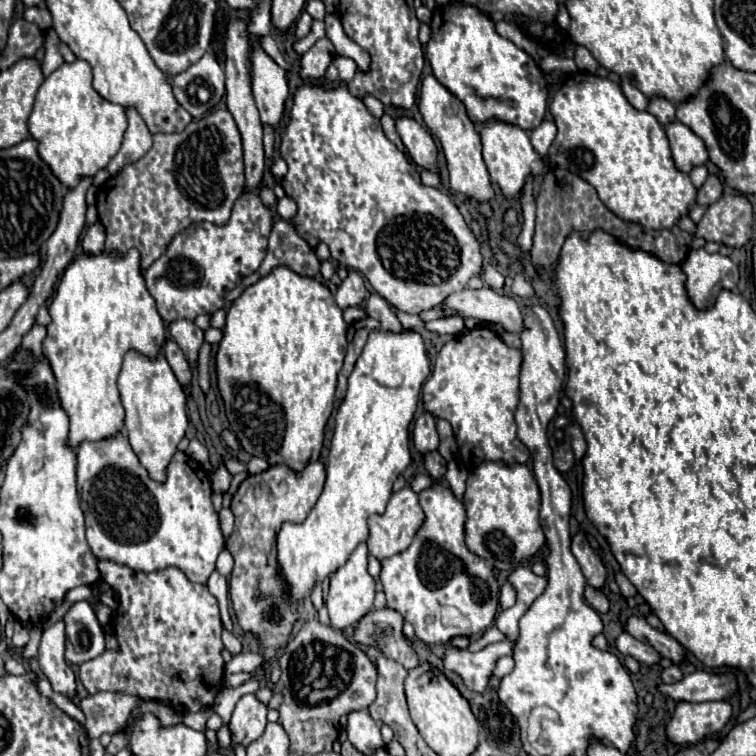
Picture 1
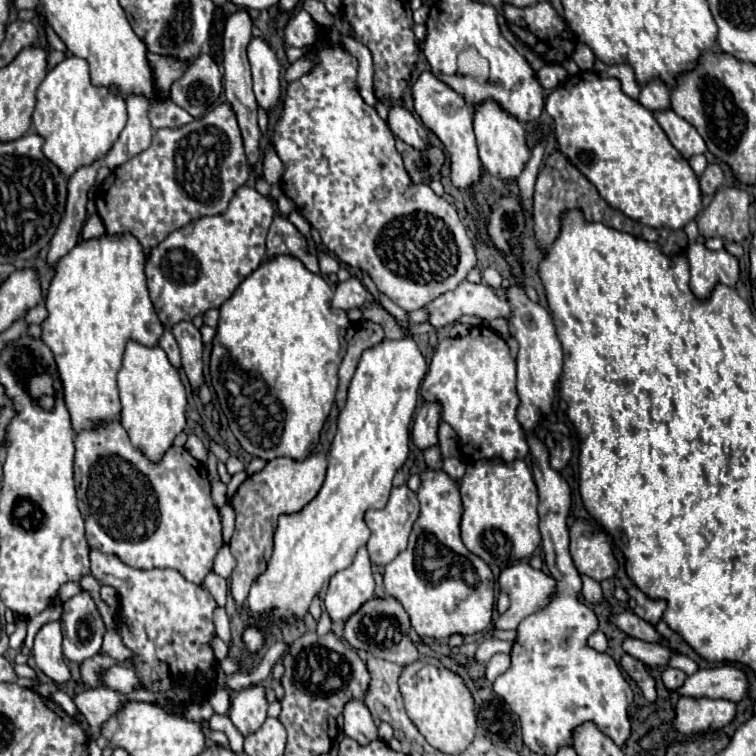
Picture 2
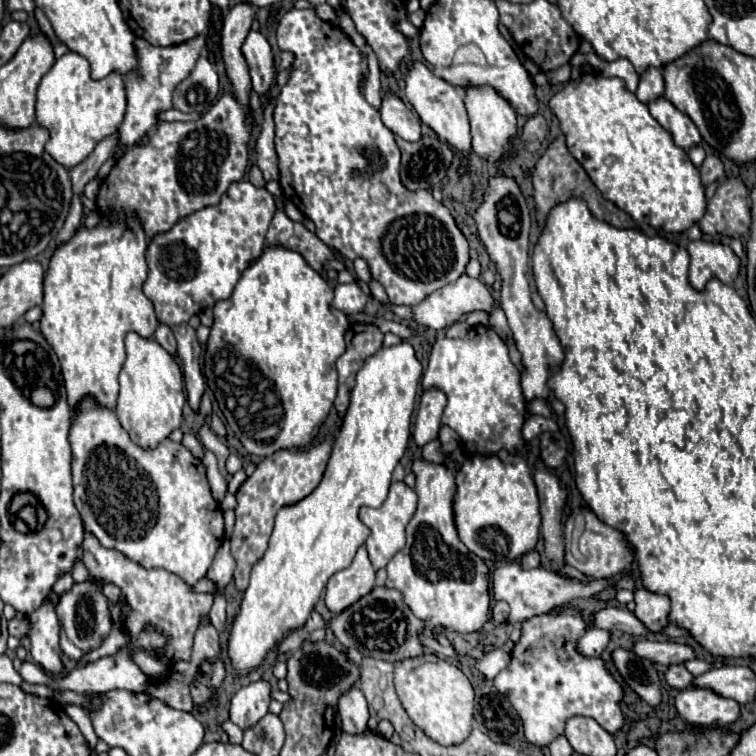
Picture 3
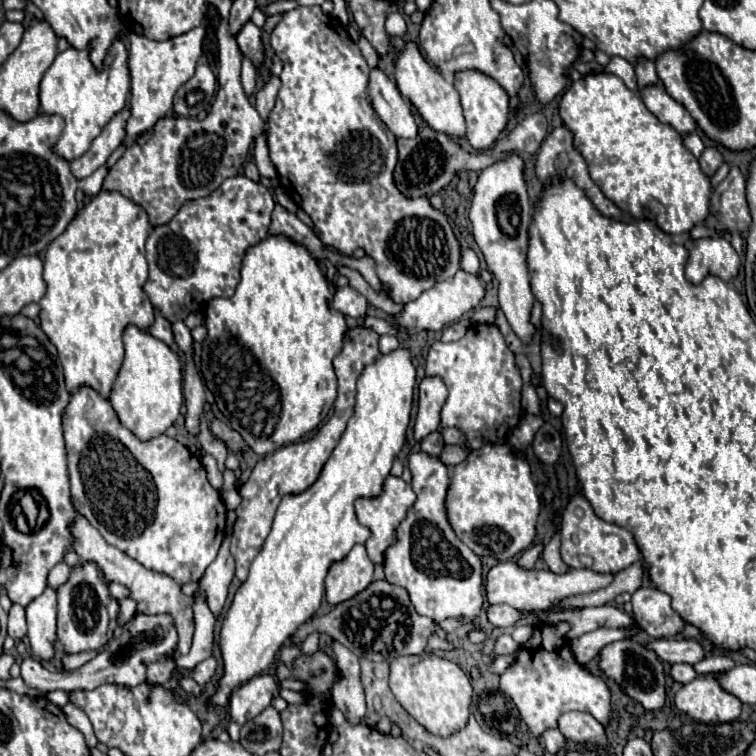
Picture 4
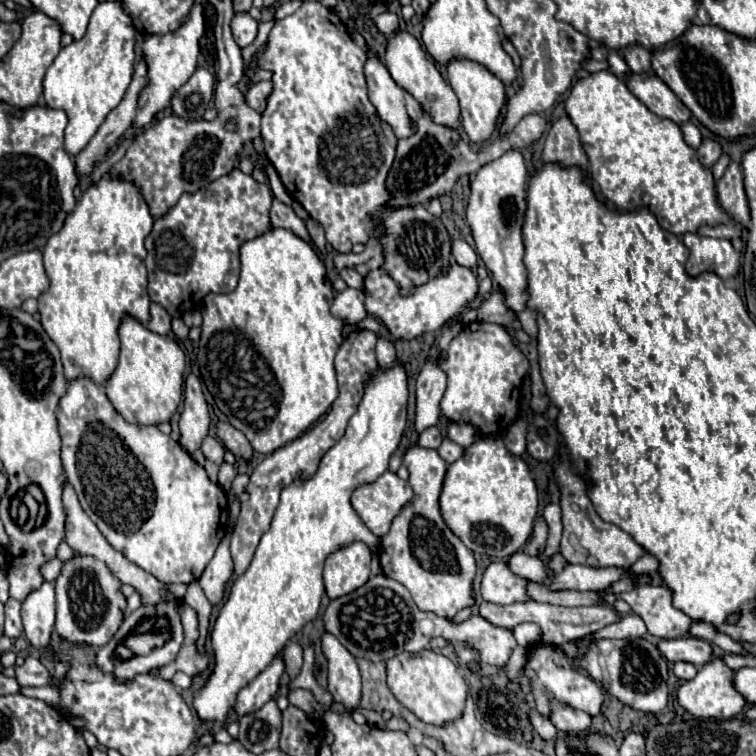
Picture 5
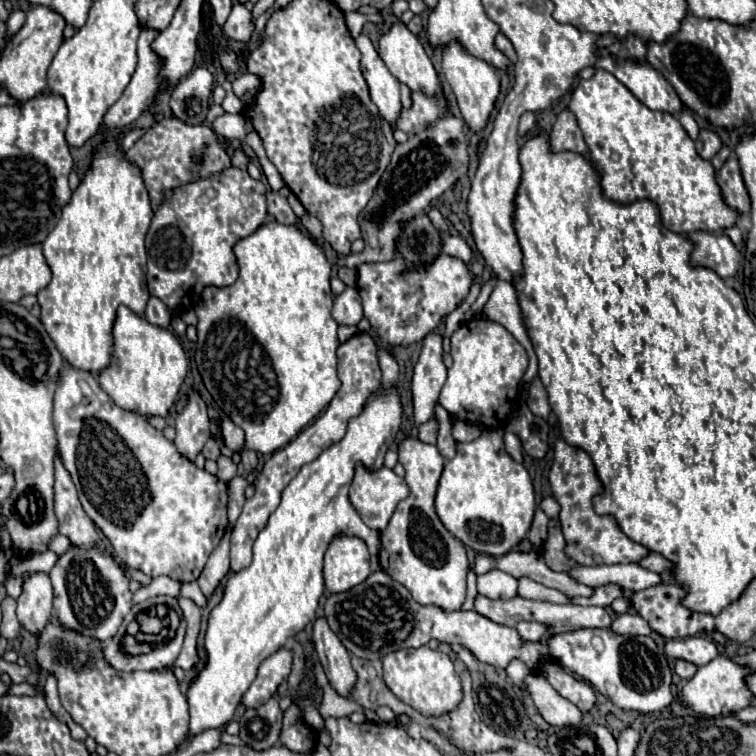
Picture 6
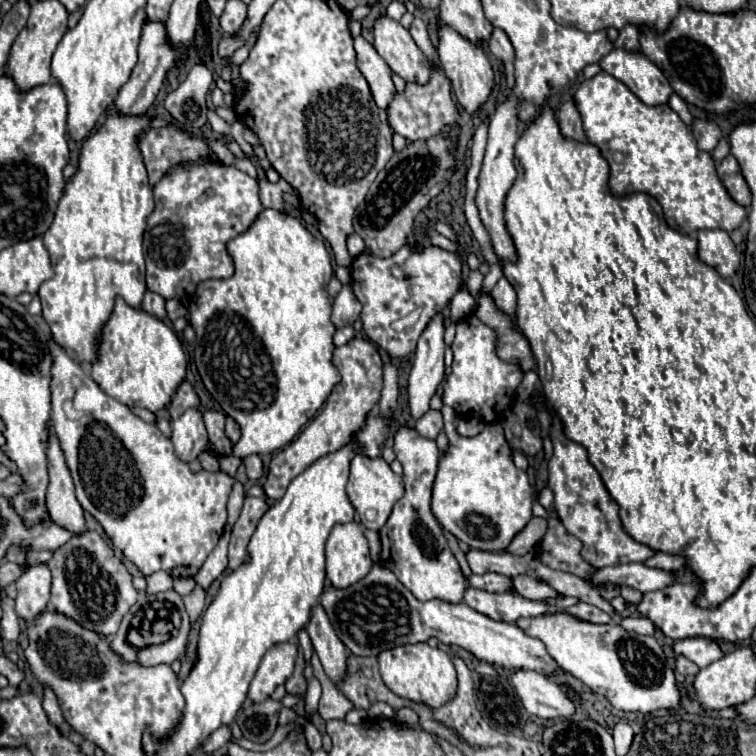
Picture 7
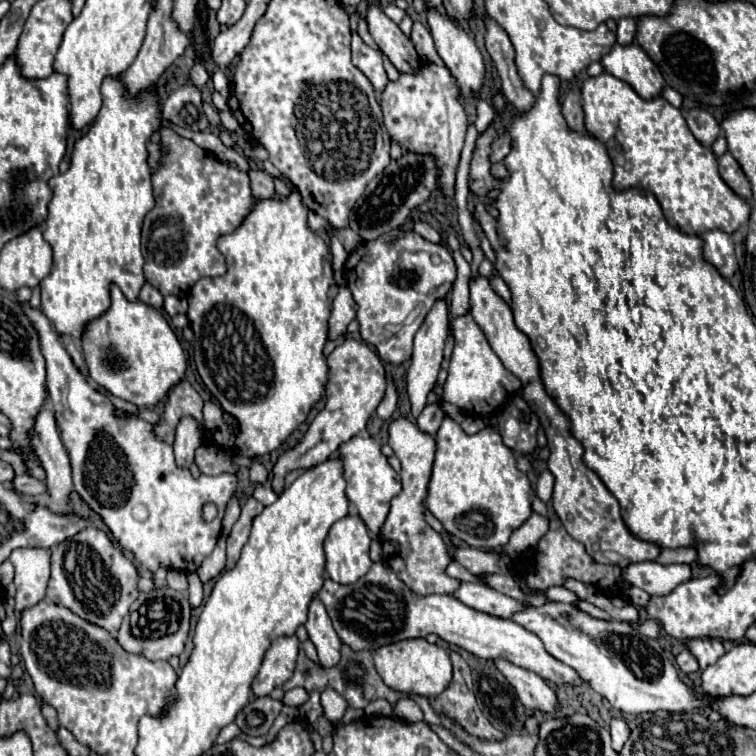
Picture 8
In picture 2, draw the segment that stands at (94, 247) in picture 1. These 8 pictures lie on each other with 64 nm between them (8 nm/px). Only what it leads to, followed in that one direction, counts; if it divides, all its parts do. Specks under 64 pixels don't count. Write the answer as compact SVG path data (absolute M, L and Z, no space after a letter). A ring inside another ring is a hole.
M98 214L88 216L88 220L84 224L84 230L82 230L82 240L90 242L90 240L100 240L104 236L106 236L106 228L104 228L100 216Z

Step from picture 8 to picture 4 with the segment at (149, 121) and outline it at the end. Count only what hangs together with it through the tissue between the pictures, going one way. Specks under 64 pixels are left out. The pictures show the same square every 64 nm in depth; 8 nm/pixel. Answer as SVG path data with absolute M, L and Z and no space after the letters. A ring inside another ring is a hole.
M100 192L98 196L90 198L90 202L68 224L64 234L60 234L46 250L44 282L48 288L40 300L40 326L58 350L70 394L82 386L90 386L100 392L100 396L110 398L114 380L124 360L124 330L128 326L148 330L154 324L152 302L142 290L144 282L148 280L145 257L148 232L148 214L140 206L132 204L132 200L120 196L118 192Z

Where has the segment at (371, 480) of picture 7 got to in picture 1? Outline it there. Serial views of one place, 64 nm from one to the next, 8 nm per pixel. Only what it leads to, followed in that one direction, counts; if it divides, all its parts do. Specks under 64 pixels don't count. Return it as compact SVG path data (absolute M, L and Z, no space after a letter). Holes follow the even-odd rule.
M406 486L400 492L392 494L392 498L386 506L386 512L382 516L370 516L370 520L368 520L368 524L370 524L370 538L366 542L368 552L372 556L376 556L378 560L404 552L412 544L412 538L416 536L420 526L424 524L424 518L426 516L422 512L422 508L418 504L418 496L416 496L416 492L412 492L412 488Z

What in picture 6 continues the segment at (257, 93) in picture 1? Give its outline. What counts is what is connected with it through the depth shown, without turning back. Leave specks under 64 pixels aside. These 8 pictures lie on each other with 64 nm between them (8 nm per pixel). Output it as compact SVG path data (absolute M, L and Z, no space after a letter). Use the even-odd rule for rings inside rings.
M236 4L232 6L232 14L228 16L226 24L224 24L224 32L232 38L238 40L242 44L248 44L254 32L254 20L250 10L244 4Z

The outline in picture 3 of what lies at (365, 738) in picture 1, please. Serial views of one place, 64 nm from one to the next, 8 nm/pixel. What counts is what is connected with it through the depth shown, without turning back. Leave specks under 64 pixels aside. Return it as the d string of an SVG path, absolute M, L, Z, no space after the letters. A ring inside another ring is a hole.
M352 688L348 696L340 696L340 716L342 720L342 730L348 734L364 734L368 732L368 704L364 700L364 694L360 688Z

